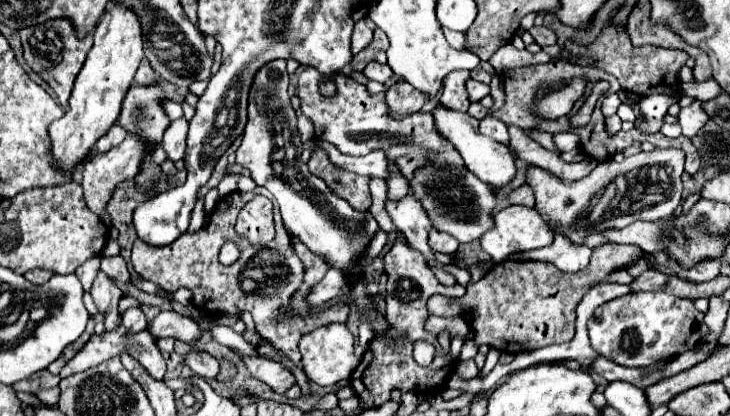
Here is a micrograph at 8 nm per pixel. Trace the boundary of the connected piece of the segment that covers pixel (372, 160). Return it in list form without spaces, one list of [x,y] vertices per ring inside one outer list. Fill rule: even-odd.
[[[316,141],[318,147],[324,147],[326,153],[330,155],[330,161],[334,165],[340,165],[340,169],[348,169],[366,177],[382,177],[386,173],[386,157],[380,153],[380,149],[368,153],[366,157],[352,157],[352,155],[344,155],[340,153],[334,145],[328,145],[324,141]]]

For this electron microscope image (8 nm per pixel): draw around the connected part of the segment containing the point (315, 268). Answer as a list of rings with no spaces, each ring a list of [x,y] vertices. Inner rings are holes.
[[[292,233],[290,235],[290,241],[292,241],[292,247],[296,251],[296,255],[300,257],[302,263],[306,263],[306,275],[304,275],[304,283],[308,283],[310,287],[318,285],[322,281],[322,277],[326,275],[326,271],[330,269],[328,261],[316,253],[312,253],[304,243],[298,241],[298,237],[294,237]]]

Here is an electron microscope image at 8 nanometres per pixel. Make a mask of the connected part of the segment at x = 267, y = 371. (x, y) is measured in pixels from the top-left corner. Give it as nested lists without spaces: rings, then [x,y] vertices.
[[[242,357],[242,361],[256,379],[270,385],[276,393],[286,393],[292,385],[296,385],[296,377],[276,361],[268,361],[262,357]]]

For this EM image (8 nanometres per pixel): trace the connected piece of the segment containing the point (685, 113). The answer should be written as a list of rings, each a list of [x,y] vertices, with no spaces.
[[[694,99],[688,107],[680,109],[678,121],[682,125],[682,135],[694,137],[704,127],[704,123],[708,121],[708,117],[704,117],[704,111],[700,109],[700,101]]]

